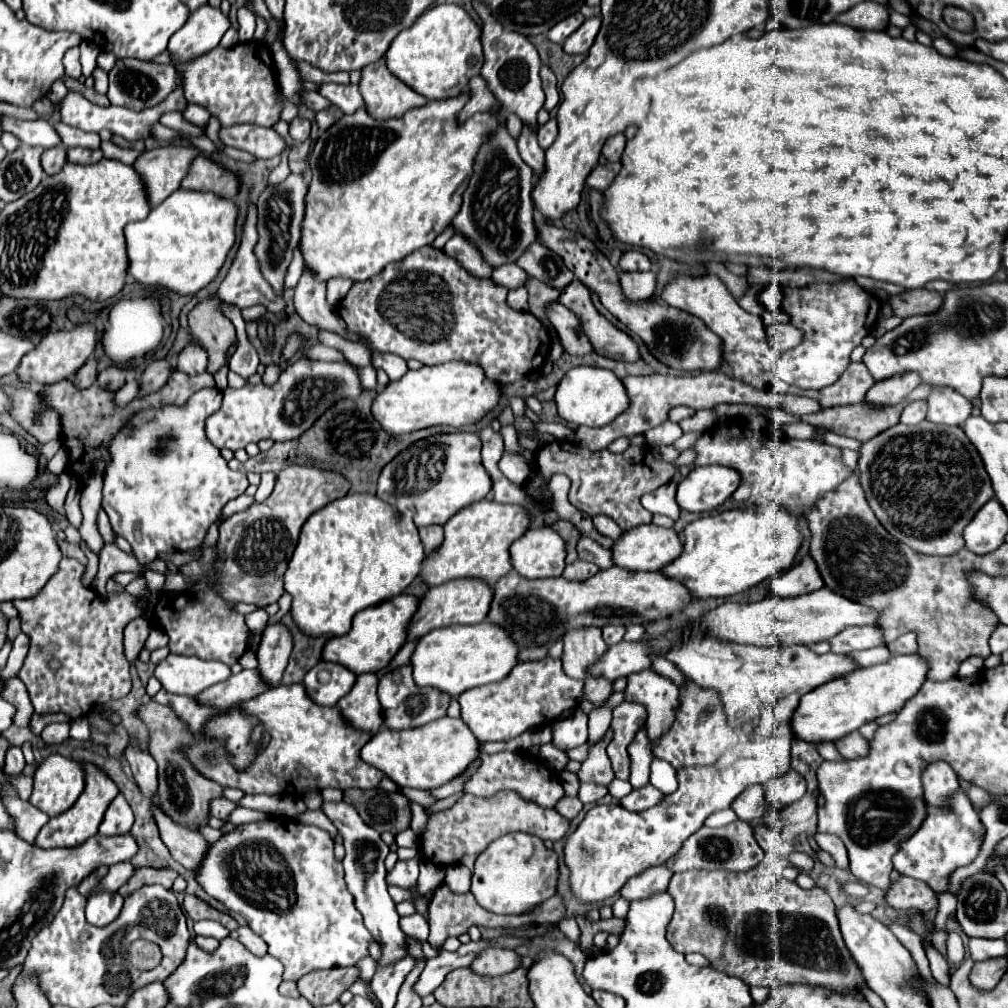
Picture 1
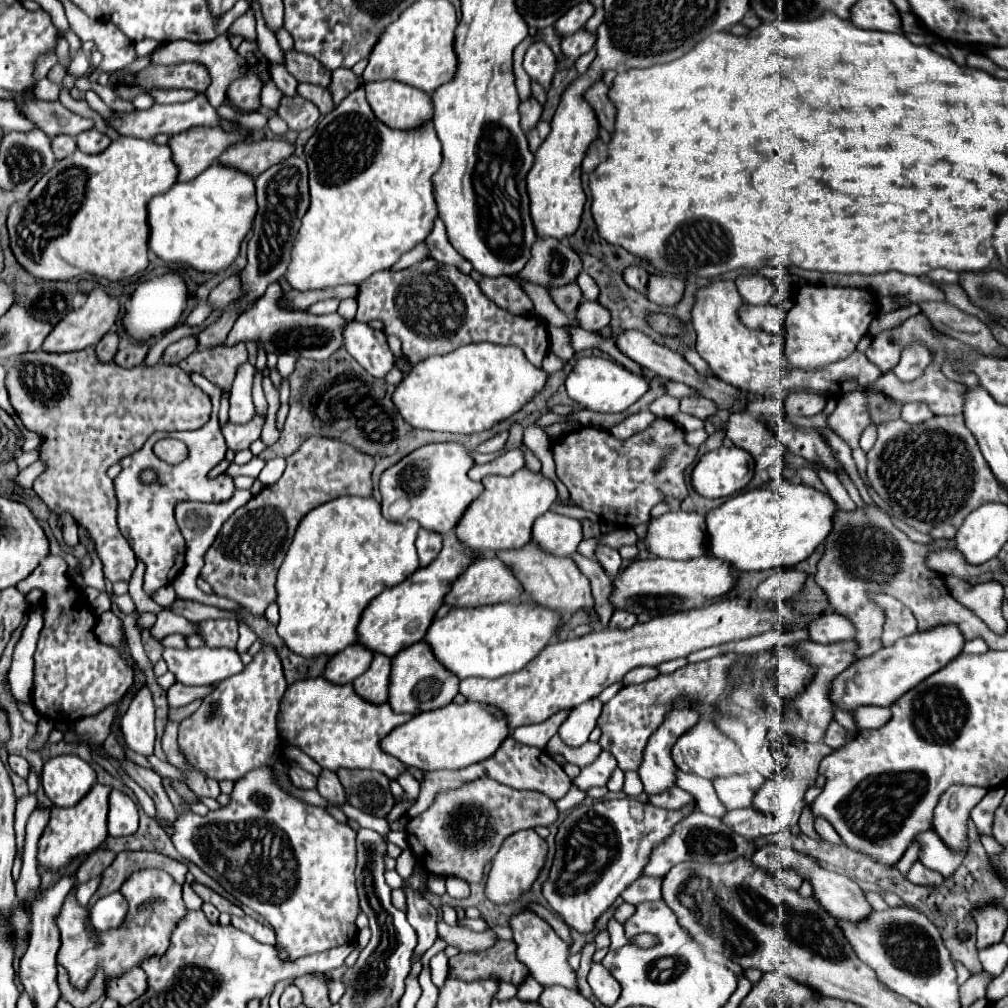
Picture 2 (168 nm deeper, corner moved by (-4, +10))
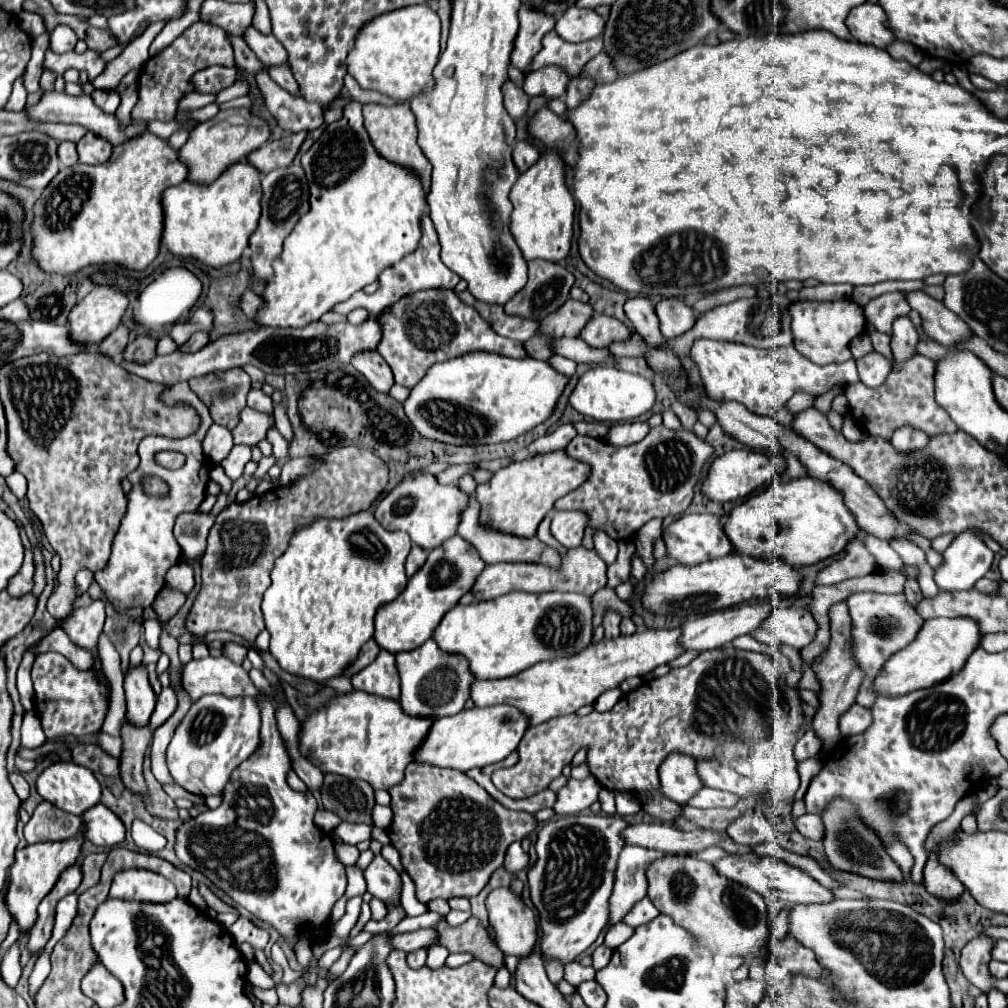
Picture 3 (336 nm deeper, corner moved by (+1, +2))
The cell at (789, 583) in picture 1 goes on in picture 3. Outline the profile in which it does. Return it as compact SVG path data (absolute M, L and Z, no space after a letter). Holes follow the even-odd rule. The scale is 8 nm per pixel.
M757 601L757 603L741 603L737 607L729 607L729 609L721 609L721 611L713 611L701 619L693 619L693 621L685 621L681 625L683 637L681 643L685 645L685 649L695 649L695 651L707 651L707 649L717 649L723 647L725 643L733 641L739 635L751 633L759 627L763 627L763 623L769 619L769 613L773 611L773 607L767 601Z

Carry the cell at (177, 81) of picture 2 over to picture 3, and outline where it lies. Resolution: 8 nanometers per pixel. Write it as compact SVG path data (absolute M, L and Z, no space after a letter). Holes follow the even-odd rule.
M209 67L201 69L201 73L193 75L193 89L197 93L219 93L221 89L233 85L237 79L235 67Z

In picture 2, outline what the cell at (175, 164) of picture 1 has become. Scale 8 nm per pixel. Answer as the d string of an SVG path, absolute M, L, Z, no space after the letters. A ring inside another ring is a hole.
M220 125L192 127L170 139L172 157L180 167L178 181L192 181L218 161L218 157L234 143L244 141L238 129L226 131Z

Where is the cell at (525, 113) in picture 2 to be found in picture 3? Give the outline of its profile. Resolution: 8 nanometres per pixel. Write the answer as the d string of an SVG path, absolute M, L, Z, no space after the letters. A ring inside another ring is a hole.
M507 81L505 89L503 89L503 97L505 97L505 109L507 109L507 113L515 121L523 119L525 113L527 113L527 107L529 107L529 97L525 95L525 91L515 87L513 81Z

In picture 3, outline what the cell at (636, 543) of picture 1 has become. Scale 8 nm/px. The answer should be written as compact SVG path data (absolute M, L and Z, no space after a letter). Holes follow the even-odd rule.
M683 515L665 529L663 541L667 547L667 557L671 557L683 565L699 565L699 563L715 559L715 557L725 557L733 551L727 535L723 531L721 517L717 517L717 515Z

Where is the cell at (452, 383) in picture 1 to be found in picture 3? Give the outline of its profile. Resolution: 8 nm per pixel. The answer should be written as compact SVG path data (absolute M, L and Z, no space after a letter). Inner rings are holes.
M473 351L453 361L437 363L411 389L403 403L405 415L421 437L449 445L485 445L511 441L543 423L567 377L533 357L513 359L497 353Z

